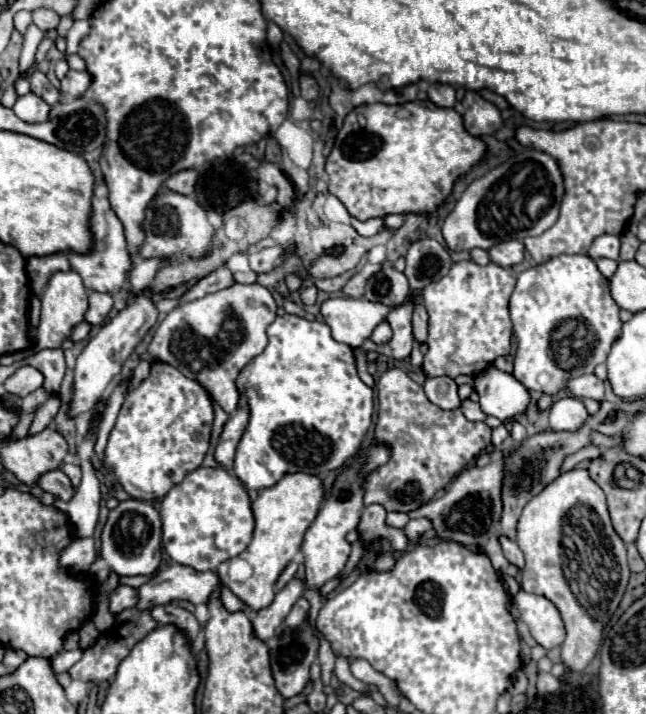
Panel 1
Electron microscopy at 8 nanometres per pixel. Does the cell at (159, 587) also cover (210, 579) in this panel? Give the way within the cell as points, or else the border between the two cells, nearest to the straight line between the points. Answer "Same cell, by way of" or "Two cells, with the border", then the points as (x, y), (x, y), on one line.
Same cell, by way of (184, 586)

